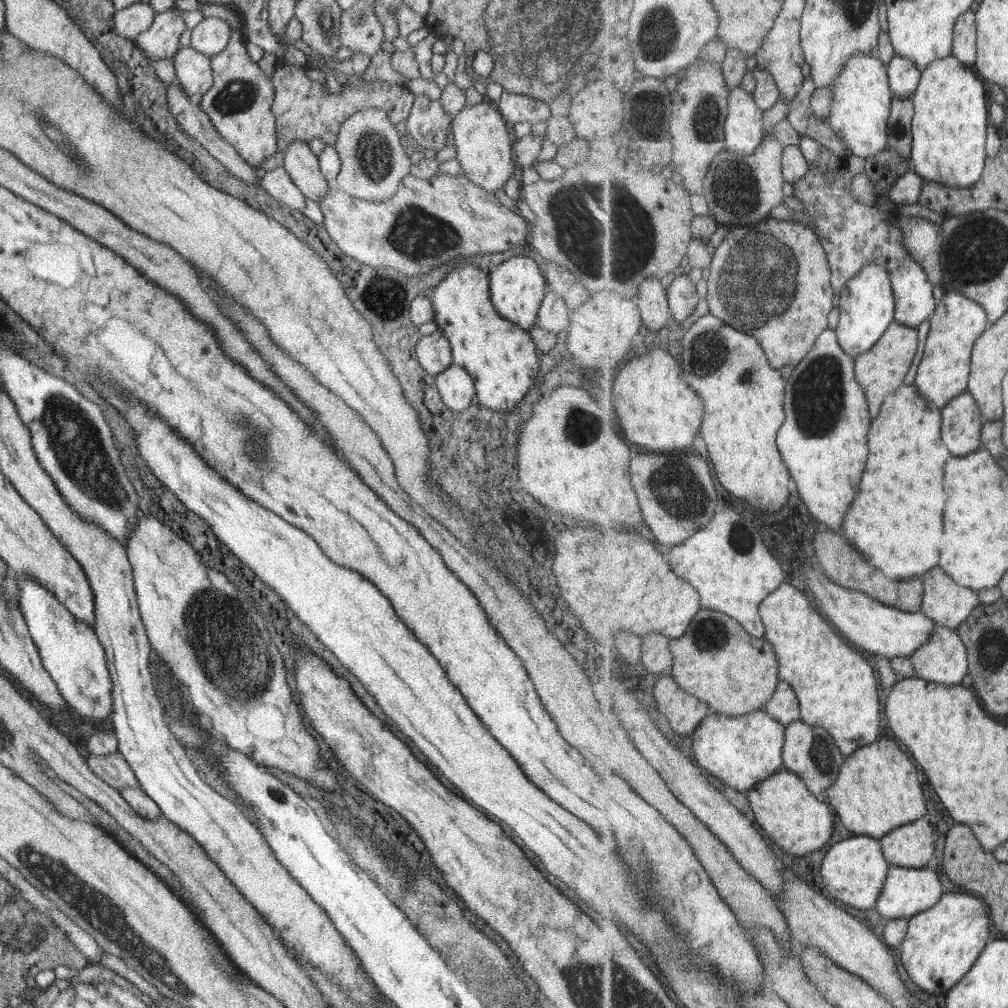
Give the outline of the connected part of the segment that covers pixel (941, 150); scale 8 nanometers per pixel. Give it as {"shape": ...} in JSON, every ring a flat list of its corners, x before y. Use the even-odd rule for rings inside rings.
{"shape":[[955,54,937,60,923,71,923,79,915,94,915,146,913,160,916,170,928,179,960,186,962,190,979,183,987,171,990,98,987,86,972,72,968,63]]}

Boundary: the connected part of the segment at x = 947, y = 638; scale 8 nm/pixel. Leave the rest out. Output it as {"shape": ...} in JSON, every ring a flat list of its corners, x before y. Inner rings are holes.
{"shape":[[941,623,930,642,910,658,917,676,937,683,961,685,971,674,969,646,957,629]]}

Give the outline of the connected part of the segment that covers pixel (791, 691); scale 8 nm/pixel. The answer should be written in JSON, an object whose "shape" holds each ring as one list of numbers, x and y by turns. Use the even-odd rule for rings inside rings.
{"shape":[[781,680,774,698,763,708,788,727,803,718,801,698,793,684,786,680]]}

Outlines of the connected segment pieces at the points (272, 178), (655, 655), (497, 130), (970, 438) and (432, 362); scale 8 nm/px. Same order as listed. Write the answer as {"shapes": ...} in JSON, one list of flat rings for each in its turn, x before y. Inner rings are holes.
{"shapes":[[[277,166,261,176,261,188,276,198,286,209,302,210,307,199,304,193,292,182,286,168]],[[654,632,644,636,643,664,654,673,666,672,676,664,676,655,671,644,673,637]],[[488,99,474,106,465,105,453,117,452,132,456,141,456,159,462,172,478,186,498,194,508,178,514,177,516,162,513,154,514,137,511,126,505,122,495,103]],[[971,394,958,396,949,406,943,408,946,424,946,444,958,456,968,456,984,446,982,430,990,422,979,401]],[[438,330,422,337,418,342,415,353,417,360,426,372,432,376,453,365,453,355,449,341]]]}

